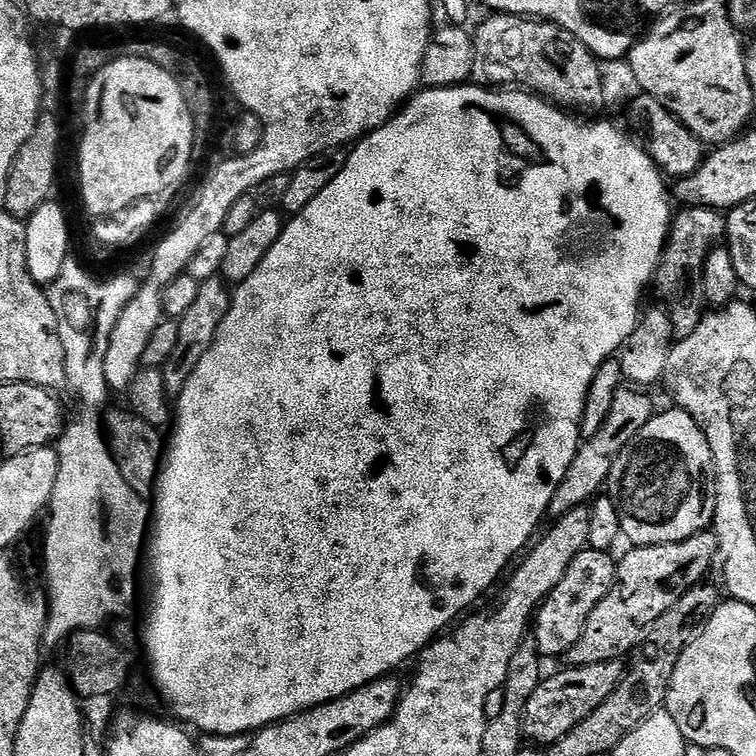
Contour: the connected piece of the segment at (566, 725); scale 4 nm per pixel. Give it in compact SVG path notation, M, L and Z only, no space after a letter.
M618 659L594 662L594 666L581 668L564 666L553 676L545 675L538 690L530 694L530 702L526 702L526 714L522 718L525 737L536 746L547 746L558 742L558 738L566 738L574 726L581 724L594 710L598 710L598 706L602 706L602 702L606 702L606 698L610 698L610 694L614 694L625 669L625 661Z

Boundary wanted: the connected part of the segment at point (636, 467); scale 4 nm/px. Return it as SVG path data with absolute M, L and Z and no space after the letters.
M675 406L669 412L657 411L642 430L618 454L612 467L612 476L620 479L614 491L616 509L620 515L620 531L632 546L681 544L694 534L711 529L716 518L716 463L706 434L689 412Z

